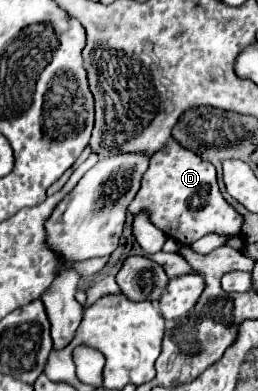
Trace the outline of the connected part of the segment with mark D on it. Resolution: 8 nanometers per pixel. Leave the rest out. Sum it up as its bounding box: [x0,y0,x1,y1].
[128,140,242,246]

